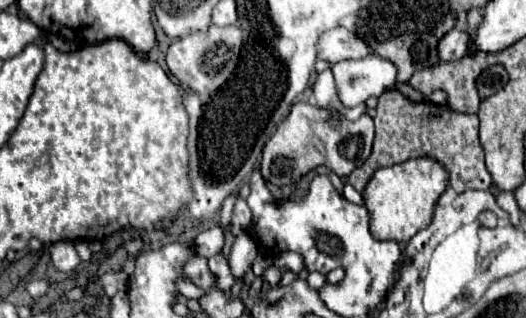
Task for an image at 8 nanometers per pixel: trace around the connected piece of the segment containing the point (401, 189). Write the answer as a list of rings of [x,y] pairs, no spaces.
[[[427,157],[407,159],[405,163],[375,171],[367,183],[367,189],[363,191],[365,205],[371,213],[371,231],[375,239],[393,239],[407,243],[419,229],[431,223],[437,199],[447,189],[447,185],[447,169],[441,163],[435,163],[435,159]]]

